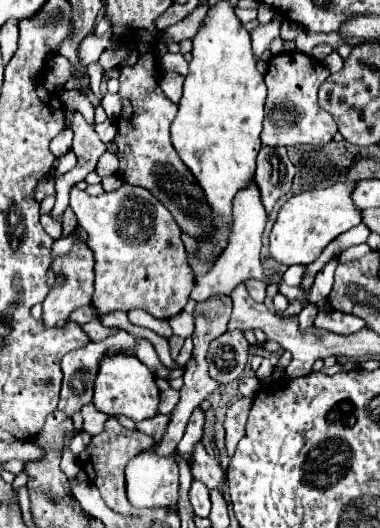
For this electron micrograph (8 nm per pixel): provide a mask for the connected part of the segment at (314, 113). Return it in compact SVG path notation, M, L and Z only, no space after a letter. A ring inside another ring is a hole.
M300 51L292 53L280 53L274 55L268 63L266 73L266 115L264 115L264 131L262 131L262 143L264 145L324 145L328 143L334 133L338 131L334 119L320 109L316 93L322 81L330 75L330 71L316 61L310 55L304 55Z

